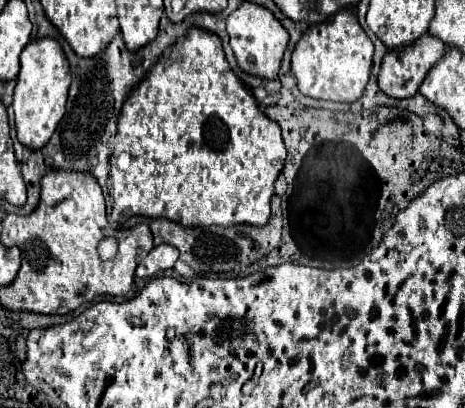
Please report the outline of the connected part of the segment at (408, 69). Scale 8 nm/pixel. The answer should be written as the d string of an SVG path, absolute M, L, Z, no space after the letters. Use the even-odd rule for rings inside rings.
M429 32L423 34L419 40L393 48L385 54L383 64L381 64L381 72L379 72L379 88L391 96L391 98L411 98L419 92L419 86L423 82L423 78L427 76L427 72L431 70L431 66L443 58L445 54L445 44L439 38L433 38Z

